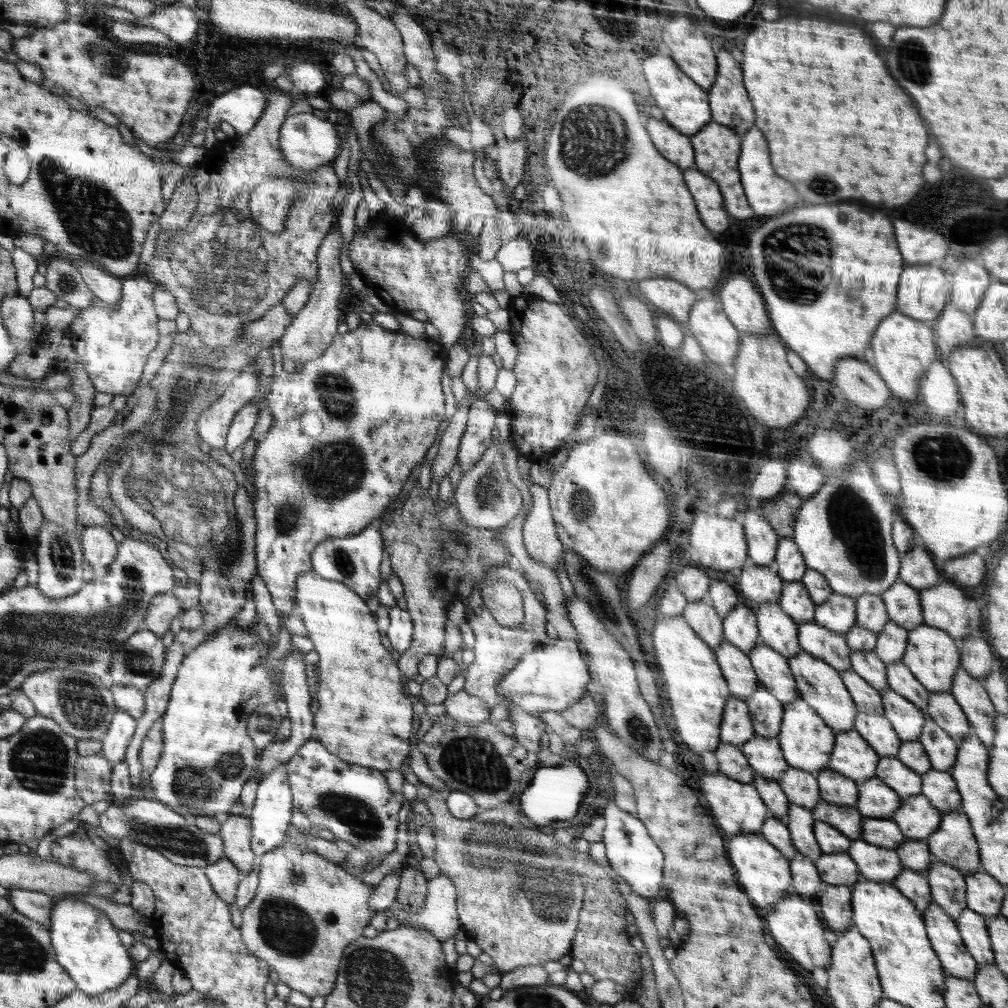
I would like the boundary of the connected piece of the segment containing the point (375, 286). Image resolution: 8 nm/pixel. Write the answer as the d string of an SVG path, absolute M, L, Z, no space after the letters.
M385 213L370 218L370 225L365 231L356 228L356 234L348 246L348 258L355 270L359 270L366 282L367 288L380 297L384 304L398 310L399 313L409 314L412 310L422 310L428 316L430 324L439 334L439 343L444 349L451 349L461 338L464 328L470 325L473 311L470 301L460 294L463 291L462 280L466 278L468 260L475 242L467 233L452 232L446 237L434 238L432 241L420 241L416 233L403 221L386 216Z

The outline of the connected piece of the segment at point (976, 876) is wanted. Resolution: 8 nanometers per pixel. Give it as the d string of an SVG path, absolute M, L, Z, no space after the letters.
M982 869L968 875L965 881L967 908L981 914L986 922L1001 915L1006 886Z

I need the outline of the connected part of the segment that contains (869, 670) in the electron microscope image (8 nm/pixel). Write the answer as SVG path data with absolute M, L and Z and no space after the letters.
M850 651L849 659L852 670L864 678L872 688L882 692L889 688L886 680L886 665L878 658L875 651Z

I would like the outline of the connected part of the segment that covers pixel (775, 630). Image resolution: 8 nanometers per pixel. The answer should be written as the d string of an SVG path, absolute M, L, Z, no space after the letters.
M762 602L754 606L760 641L786 659L796 657L799 648L797 622L788 616L778 602Z

